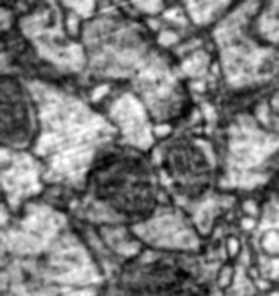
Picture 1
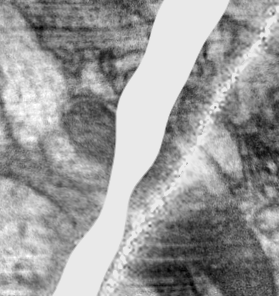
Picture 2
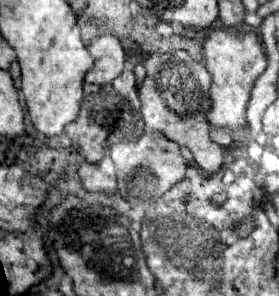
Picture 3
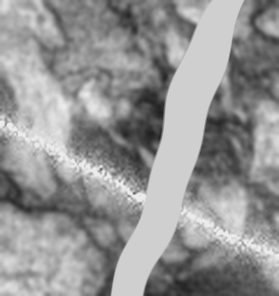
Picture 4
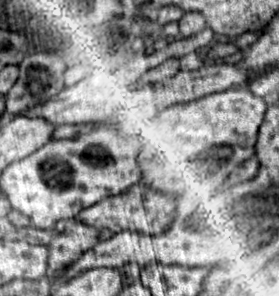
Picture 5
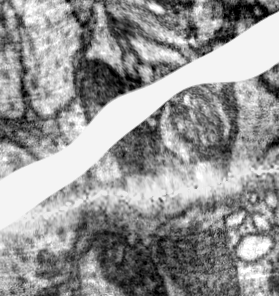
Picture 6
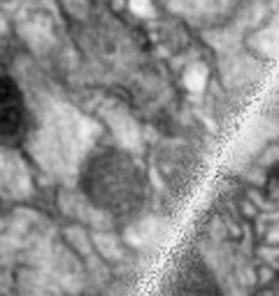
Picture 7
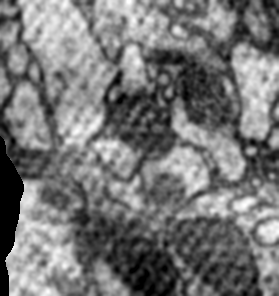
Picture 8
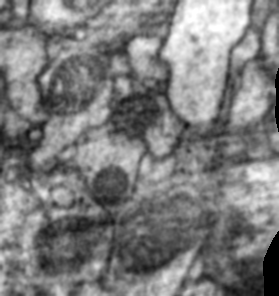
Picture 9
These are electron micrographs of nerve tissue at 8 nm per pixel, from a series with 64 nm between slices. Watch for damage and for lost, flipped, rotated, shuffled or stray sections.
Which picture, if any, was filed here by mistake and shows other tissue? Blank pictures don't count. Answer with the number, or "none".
5

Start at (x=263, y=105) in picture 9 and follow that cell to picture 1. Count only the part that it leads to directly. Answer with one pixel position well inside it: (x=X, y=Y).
(x=18, y=173)

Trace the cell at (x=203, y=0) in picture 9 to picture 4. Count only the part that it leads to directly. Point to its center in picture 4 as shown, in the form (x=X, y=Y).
(x=45, y=122)

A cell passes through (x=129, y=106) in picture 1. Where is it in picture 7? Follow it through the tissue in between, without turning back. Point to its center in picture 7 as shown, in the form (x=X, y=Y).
(x=124, y=128)

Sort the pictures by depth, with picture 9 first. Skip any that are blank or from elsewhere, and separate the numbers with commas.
9, 3, 8, 6, 2, 4, 7, 1

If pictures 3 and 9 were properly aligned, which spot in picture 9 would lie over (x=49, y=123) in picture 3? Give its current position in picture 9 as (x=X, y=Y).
(x=201, y=122)

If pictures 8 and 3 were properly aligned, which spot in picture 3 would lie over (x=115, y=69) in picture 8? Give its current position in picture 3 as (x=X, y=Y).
(x=93, y=62)

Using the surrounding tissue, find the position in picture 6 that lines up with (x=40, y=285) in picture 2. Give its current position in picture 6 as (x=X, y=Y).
(x=58, y=270)

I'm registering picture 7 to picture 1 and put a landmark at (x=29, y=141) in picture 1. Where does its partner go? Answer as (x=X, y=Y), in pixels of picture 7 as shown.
(x=24, y=147)

